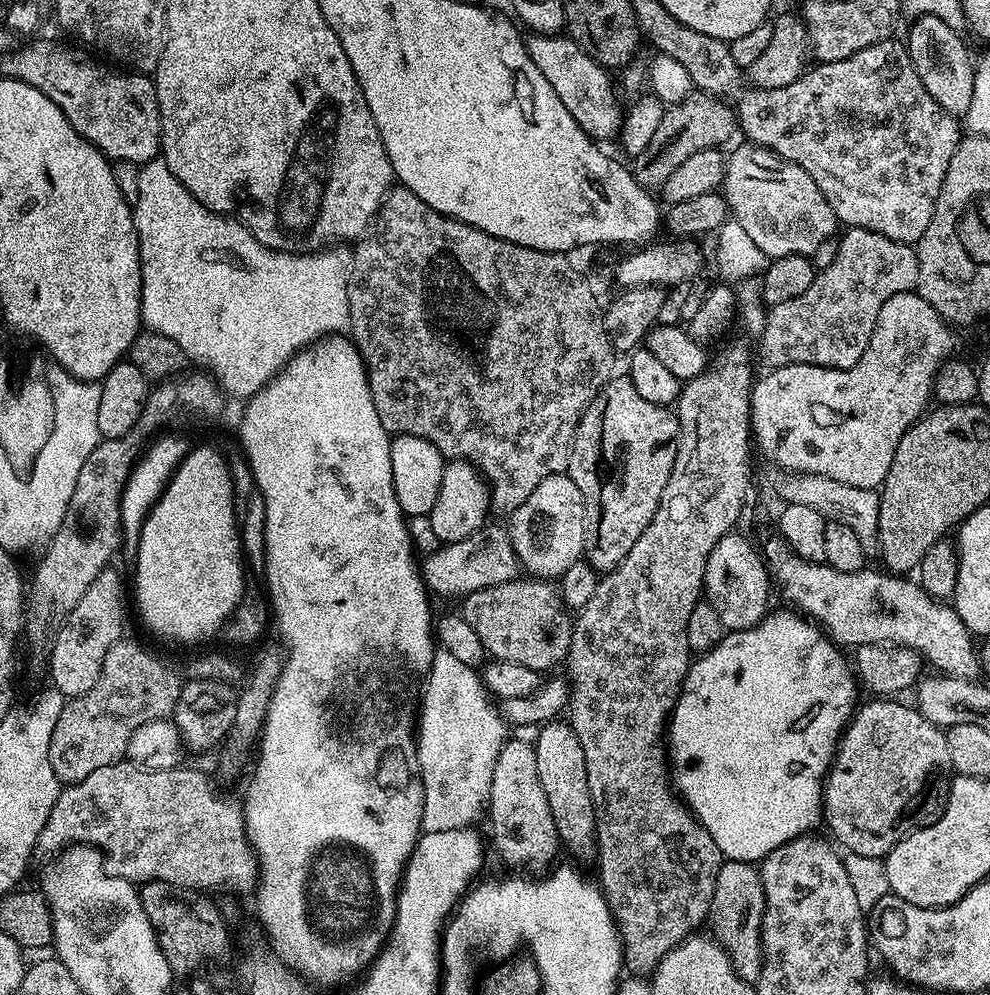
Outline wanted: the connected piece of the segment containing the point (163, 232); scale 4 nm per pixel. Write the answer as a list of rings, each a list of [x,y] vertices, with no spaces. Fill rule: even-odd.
[[[163,158],[151,160],[139,172],[132,217],[134,222],[140,220],[136,233],[140,239],[143,323],[154,326],[155,331],[176,342],[187,359],[211,373],[229,397],[251,398],[255,392],[262,391],[296,353],[349,327],[350,260],[347,255],[344,257],[333,250],[311,254],[276,252],[262,246],[239,220],[202,206],[202,202],[174,178]]]

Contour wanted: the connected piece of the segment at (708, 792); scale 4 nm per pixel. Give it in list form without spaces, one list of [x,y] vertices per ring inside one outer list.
[[[795,610],[788,612],[769,611],[763,620],[759,620],[753,628],[741,632],[728,632],[713,648],[691,661],[688,675],[684,678],[684,687],[676,700],[666,729],[666,755],[670,761],[670,780],[678,793],[679,799],[692,809],[693,816],[718,842],[718,850],[730,860],[747,860],[759,862],[769,856],[778,846],[782,846],[795,836],[808,834],[822,820],[824,802],[824,778],[828,775],[828,767],[832,757],[836,755],[836,745],[858,707],[856,688],[858,680],[854,675],[853,665],[849,657],[844,657],[839,647],[824,635],[813,621],[805,618]]]

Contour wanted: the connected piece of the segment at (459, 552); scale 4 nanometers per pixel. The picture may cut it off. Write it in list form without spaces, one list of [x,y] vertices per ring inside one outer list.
[[[489,523],[479,528],[470,538],[462,538],[462,542],[445,544],[435,552],[427,553],[422,560],[424,587],[429,593],[440,596],[457,596],[463,598],[472,592],[496,590],[507,580],[512,580],[516,572],[521,571],[519,560],[514,554],[514,546],[508,537],[507,527]]]

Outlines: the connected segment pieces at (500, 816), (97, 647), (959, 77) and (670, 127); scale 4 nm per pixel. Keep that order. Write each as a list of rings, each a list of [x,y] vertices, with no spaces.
[[[512,738],[502,744],[490,783],[486,816],[492,819],[492,842],[496,852],[512,867],[509,869],[540,874],[553,867],[552,859],[561,843],[554,826],[554,814],[550,814],[550,802],[546,802],[546,790],[542,790],[538,779],[538,758],[531,743]]]
[[[115,567],[104,568],[90,582],[86,594],[70,610],[70,618],[58,630],[58,638],[52,644],[52,654],[47,661],[47,671],[52,671],[51,687],[63,694],[65,698],[81,696],[98,682],[98,674],[102,670],[102,662],[110,646],[114,646],[125,635],[124,632],[124,580],[114,570]]]
[[[918,16],[911,21],[912,29],[908,32],[906,47],[914,70],[918,70],[918,78],[922,78],[922,86],[938,102],[938,106],[946,109],[951,116],[967,117],[970,110],[970,98],[974,98],[974,56],[968,53],[961,33],[952,28],[942,18]]]
[[[691,94],[685,97],[680,104],[665,107],[664,117],[661,119],[661,125],[658,126],[658,130],[654,133],[654,138],[650,139],[650,144],[642,150],[640,156],[635,157],[635,178],[645,190],[653,190],[652,188],[656,188],[656,190],[663,189],[664,183],[672,177],[674,170],[678,170],[678,166],[682,166],[682,162],[686,158],[690,158],[692,155],[698,154],[707,148],[720,148],[724,146],[724,143],[732,135],[737,135],[737,132],[736,115],[725,101],[717,100],[715,96]]]

